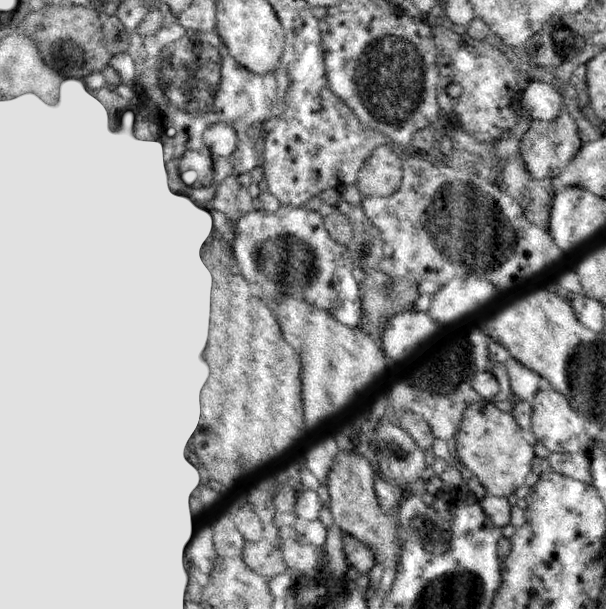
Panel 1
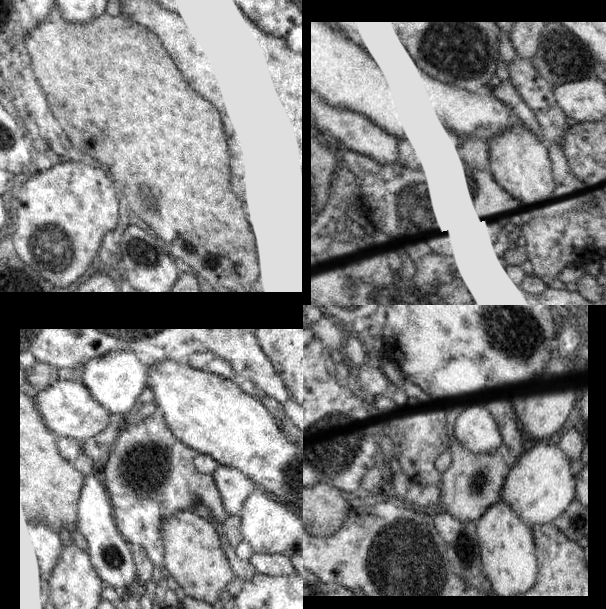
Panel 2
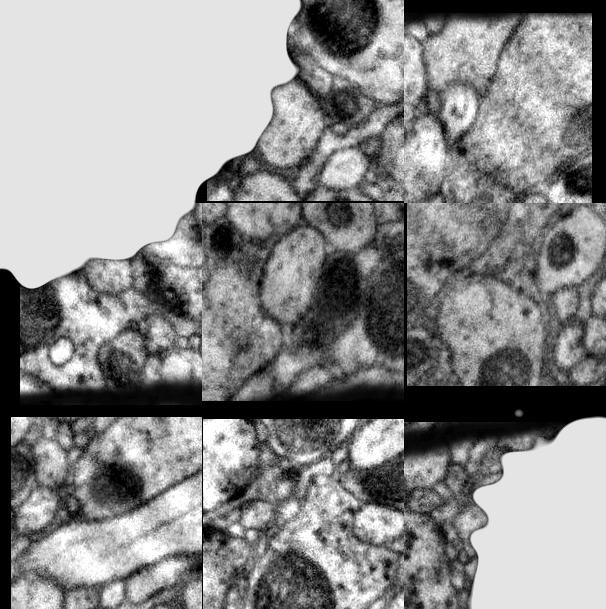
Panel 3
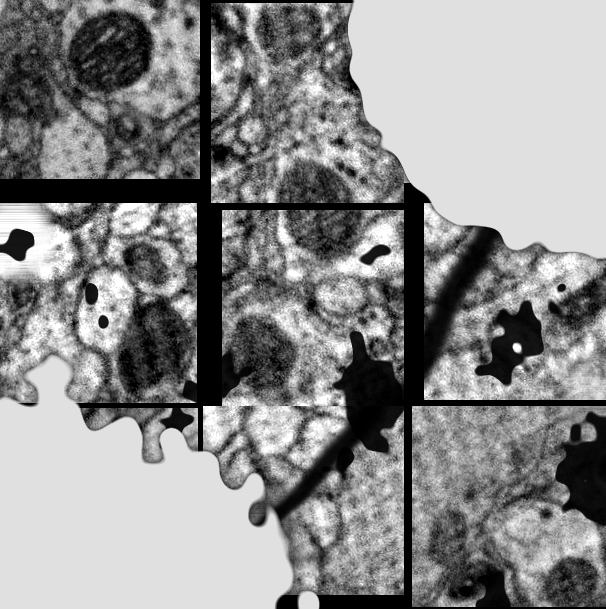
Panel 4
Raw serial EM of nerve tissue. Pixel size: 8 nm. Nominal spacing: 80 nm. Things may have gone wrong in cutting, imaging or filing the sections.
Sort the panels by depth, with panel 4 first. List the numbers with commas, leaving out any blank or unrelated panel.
4, 3, 2, 1

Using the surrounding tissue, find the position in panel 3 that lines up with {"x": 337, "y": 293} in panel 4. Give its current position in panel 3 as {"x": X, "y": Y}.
{"x": 105, "y": 266}

